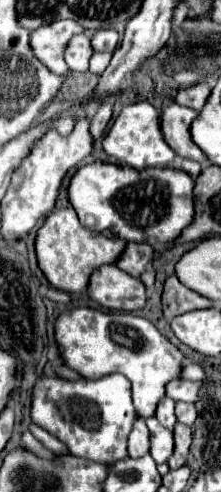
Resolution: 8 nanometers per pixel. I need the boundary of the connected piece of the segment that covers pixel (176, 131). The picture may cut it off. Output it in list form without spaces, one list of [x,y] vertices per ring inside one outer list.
[[[171,103],[161,109],[161,131],[167,141],[167,145],[179,155],[179,157],[189,157],[199,163],[205,163],[203,151],[191,141],[189,135],[189,125],[197,117],[197,111],[189,107],[181,107],[177,103]]]

